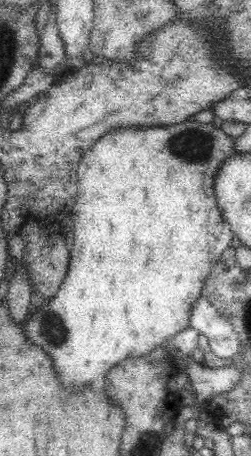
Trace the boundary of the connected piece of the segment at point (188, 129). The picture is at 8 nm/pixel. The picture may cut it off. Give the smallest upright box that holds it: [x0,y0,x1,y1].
[22,119,234,393]

